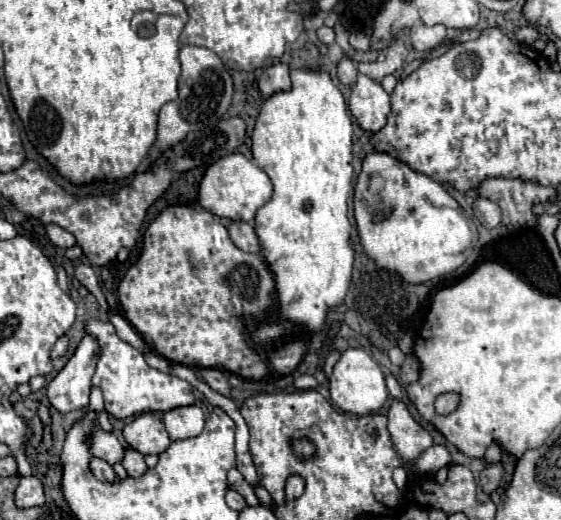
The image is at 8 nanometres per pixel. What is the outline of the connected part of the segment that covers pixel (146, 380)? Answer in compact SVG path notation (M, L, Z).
M88 319L86 333L96 337L98 345L100 345L100 357L98 357L96 373L92 377L92 387L102 389L104 409L114 419L128 419L128 417L134 417L134 415L140 415L146 411L168 411L174 407L194 403L194 393L192 393L192 387L188 381L148 367L142 353L136 347L132 347L130 343L122 341L110 321Z

